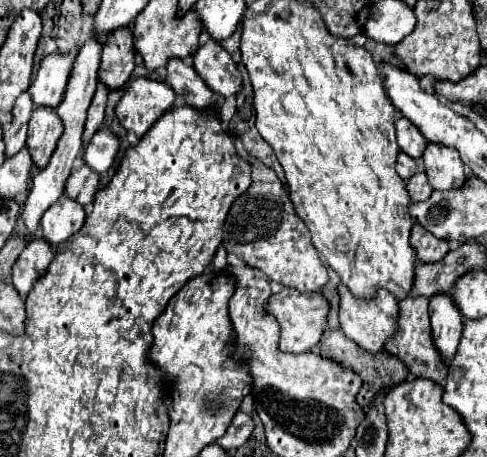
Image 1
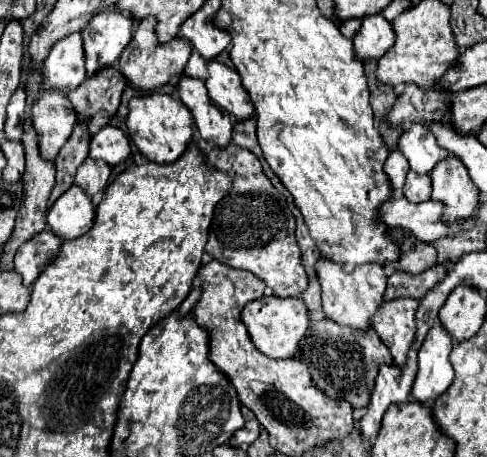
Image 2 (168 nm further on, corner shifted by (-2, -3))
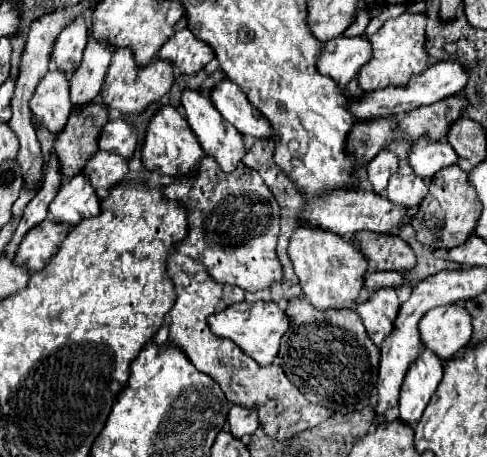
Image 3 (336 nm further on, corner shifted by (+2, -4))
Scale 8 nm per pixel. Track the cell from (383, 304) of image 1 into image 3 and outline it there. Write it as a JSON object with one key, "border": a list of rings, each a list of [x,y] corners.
{"border":[[[303,226],[297,228],[289,240],[287,254],[293,262],[293,270],[299,278],[305,298],[317,310],[329,308],[353,308],[355,298],[363,288],[363,276],[367,272],[367,260],[361,252],[347,242],[343,236],[335,232],[317,228],[317,226]]]}

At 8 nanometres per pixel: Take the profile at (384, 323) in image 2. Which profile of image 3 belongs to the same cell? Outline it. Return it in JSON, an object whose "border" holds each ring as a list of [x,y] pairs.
{"border":[[[381,288],[379,292],[373,292],[367,302],[357,304],[355,312],[361,316],[369,338],[379,346],[391,334],[399,312],[395,288]]]}

